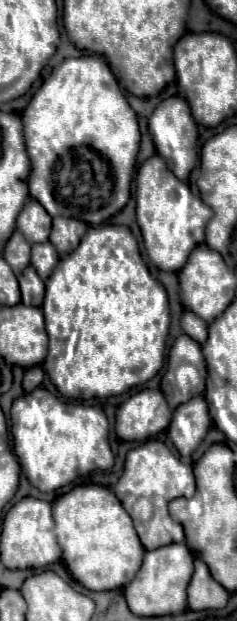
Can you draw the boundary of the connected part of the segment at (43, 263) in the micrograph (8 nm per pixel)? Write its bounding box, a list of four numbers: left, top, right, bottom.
[32,242,58,280]

